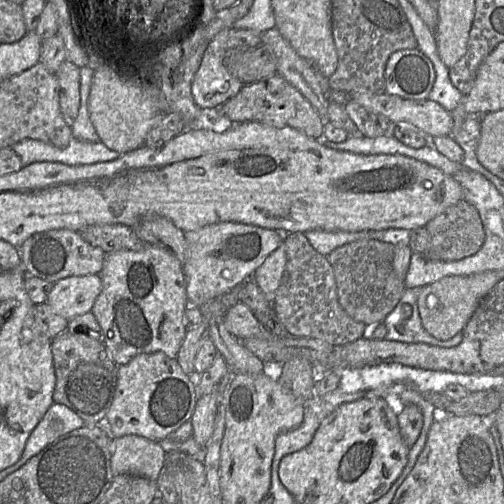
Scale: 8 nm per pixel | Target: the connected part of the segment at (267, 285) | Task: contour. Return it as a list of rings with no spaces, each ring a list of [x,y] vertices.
[[[282,243],[253,273],[252,280],[272,303],[274,302],[276,290],[280,284],[286,262],[286,248]]]

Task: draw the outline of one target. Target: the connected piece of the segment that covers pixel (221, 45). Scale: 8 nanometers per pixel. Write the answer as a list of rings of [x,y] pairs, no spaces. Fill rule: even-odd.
[[[229,27],[220,31],[210,41],[191,84],[191,94],[198,107],[201,109],[219,108],[240,91],[244,86],[243,82],[227,70],[224,61],[227,57],[232,57],[239,51],[260,46],[261,33],[257,30]]]

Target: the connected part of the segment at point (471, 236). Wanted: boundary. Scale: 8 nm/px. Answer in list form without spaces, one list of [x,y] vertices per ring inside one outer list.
[[[464,199],[448,207],[426,225],[429,246],[422,254],[434,261],[458,261],[476,254],[485,241],[485,231],[478,210]]]

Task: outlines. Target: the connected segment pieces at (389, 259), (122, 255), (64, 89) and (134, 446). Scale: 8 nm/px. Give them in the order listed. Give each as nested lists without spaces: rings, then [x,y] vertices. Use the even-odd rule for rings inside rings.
[[[363,239],[334,249],[327,259],[337,285],[338,301],[355,321],[366,325],[384,321],[396,307],[406,287],[393,269],[394,245],[375,239]]]
[[[146,244],[138,251],[120,250],[106,254],[99,273],[102,290],[91,312],[103,333],[103,344],[117,365],[136,355],[161,351],[176,358],[186,335],[185,310],[188,307],[183,264],[169,251]]]
[[[66,59],[56,72],[59,106],[67,125],[72,126],[80,107],[80,68]]]
[[[125,435],[112,440],[111,468],[114,476],[137,475],[156,481],[164,471],[165,449],[138,435]]]

